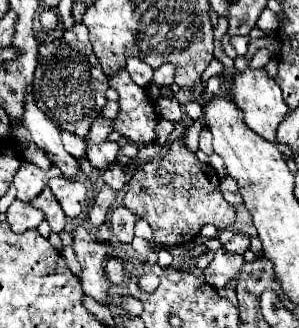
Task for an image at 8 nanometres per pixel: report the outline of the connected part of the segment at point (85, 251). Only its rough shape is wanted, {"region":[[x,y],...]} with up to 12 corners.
{"region":[[82,224],[74,230],[74,252],[82,266],[82,290],[108,302],[110,280],[102,268],[106,246]]}

